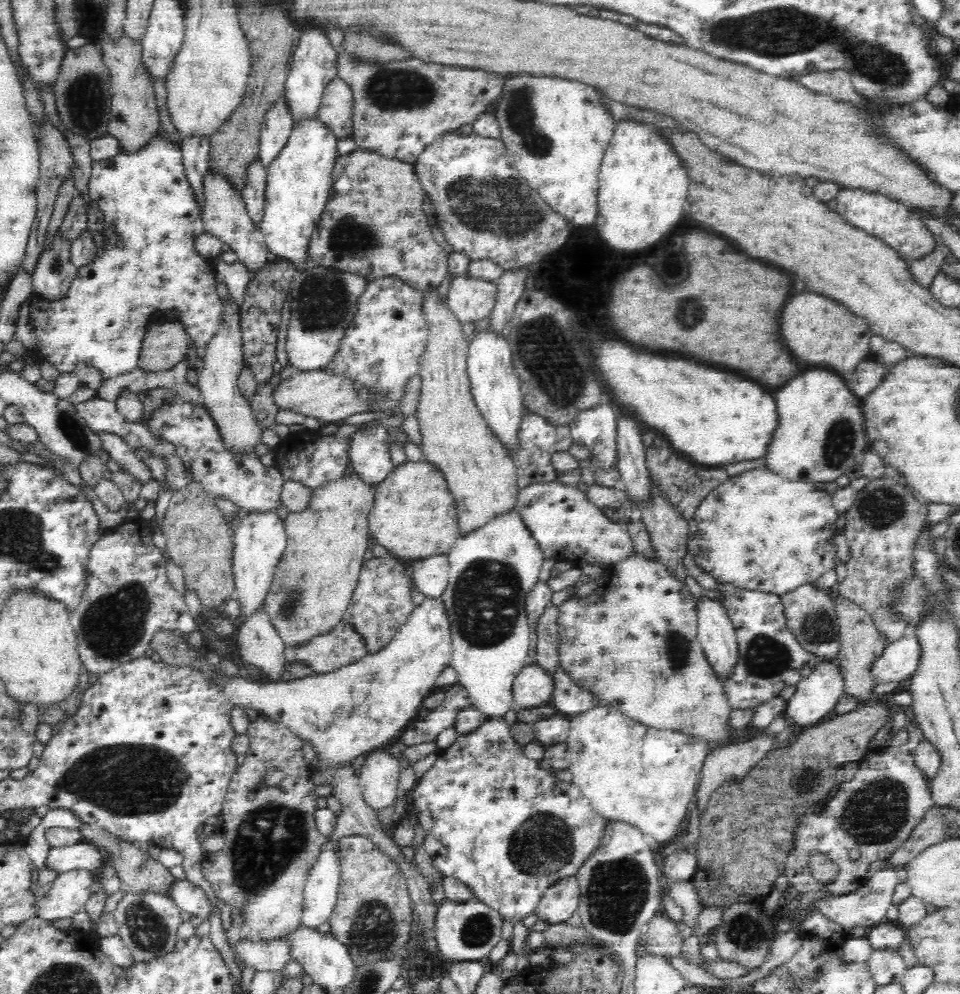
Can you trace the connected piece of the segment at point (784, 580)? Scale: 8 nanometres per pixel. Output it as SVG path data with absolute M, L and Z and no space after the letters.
M766 466L728 477L700 501L689 518L687 553L694 557L696 566L704 574L710 574L719 585L731 584L742 590L780 596L798 585L815 584L827 570L834 568L837 560L832 538L839 533L836 528L838 513L831 498L821 486L788 480Z

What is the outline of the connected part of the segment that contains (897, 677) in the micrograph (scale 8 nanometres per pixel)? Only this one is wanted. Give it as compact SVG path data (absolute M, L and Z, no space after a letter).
M909 632L903 637L890 641L882 656L874 662L874 677L885 684L899 682L902 685L912 678L922 656L922 645L916 634Z

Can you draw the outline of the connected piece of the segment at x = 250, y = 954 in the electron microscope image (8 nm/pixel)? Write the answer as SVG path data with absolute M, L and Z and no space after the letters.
M243 937L232 946L231 951L234 957L242 960L247 968L270 971L277 978L281 977L281 969L291 961L287 942L281 937L258 942Z

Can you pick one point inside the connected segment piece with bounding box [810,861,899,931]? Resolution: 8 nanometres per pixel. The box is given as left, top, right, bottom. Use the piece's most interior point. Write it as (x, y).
(866, 907)

